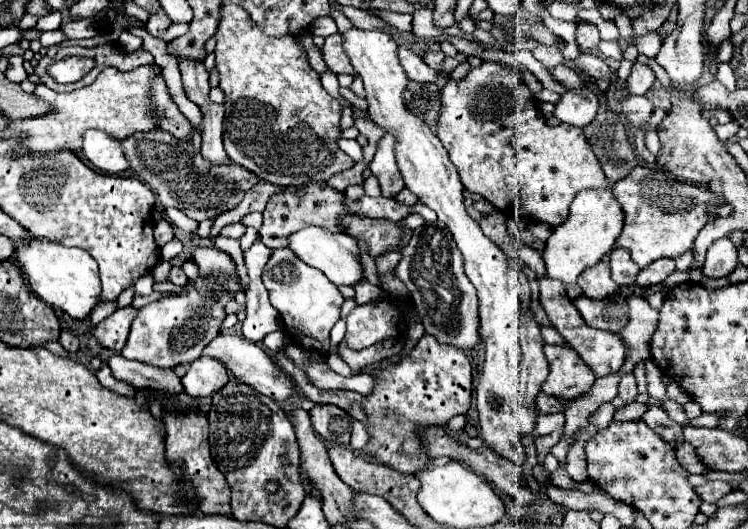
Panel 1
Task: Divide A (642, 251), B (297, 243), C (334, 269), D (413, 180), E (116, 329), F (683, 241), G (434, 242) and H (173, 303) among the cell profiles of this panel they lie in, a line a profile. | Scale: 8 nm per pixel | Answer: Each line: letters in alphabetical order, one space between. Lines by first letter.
A F
B C
D
E
G
H

